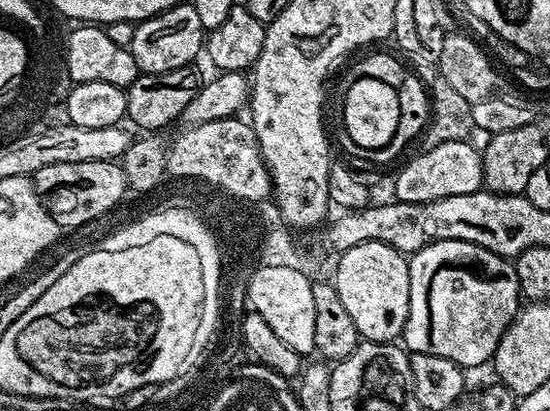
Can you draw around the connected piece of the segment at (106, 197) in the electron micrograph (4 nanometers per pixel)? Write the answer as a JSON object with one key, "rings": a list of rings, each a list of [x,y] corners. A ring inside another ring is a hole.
{"rings":[[[91,161],[90,163],[50,163],[30,177],[32,188],[49,213],[58,218],[61,230],[88,225],[108,213],[126,194],[124,170],[116,161]]]}

